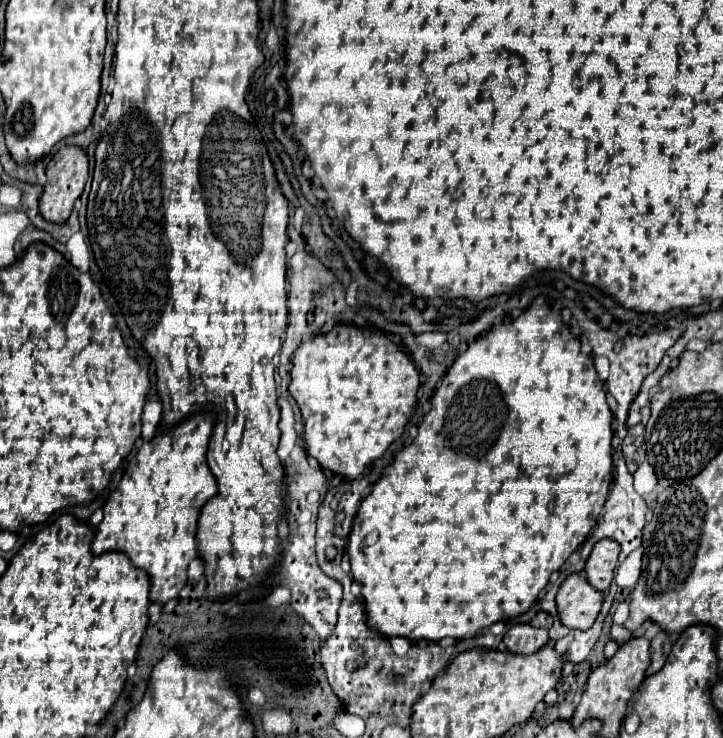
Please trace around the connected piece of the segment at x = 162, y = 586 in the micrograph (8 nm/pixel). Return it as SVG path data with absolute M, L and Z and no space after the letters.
M194 413L176 427L160 427L162 435L156 435L152 441L146 441L132 463L128 463L118 487L110 493L104 505L104 519L98 525L92 553L102 555L108 551L126 553L128 559L144 569L150 577L150 603L166 605L170 599L178 599L182 587L188 583L186 571L190 561L198 555L196 545L196 525L202 505L216 495L216 479L206 463L206 447L214 427L214 417L210 413Z

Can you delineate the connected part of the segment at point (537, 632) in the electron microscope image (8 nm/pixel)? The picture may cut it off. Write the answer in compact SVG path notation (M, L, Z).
M514 625L506 635L504 635L504 645L512 653L520 655L530 655L542 649L550 641L546 629L536 629L532 625Z

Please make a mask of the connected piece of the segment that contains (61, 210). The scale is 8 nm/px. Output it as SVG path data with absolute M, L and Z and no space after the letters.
M62 147L52 157L52 161L48 163L46 177L48 177L48 181L46 181L44 193L40 197L40 213L44 215L46 221L62 225L68 221L72 207L74 207L74 201L82 195L84 183L88 179L88 157L86 157L86 153L78 147Z

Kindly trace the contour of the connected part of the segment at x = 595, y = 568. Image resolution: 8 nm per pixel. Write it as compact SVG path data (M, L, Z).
M604 539L594 545L592 555L586 561L584 573L586 573L588 583L596 591L600 591L600 593L608 591L612 577L614 577L616 563L618 563L618 553L620 553L618 543L614 543L612 539Z

